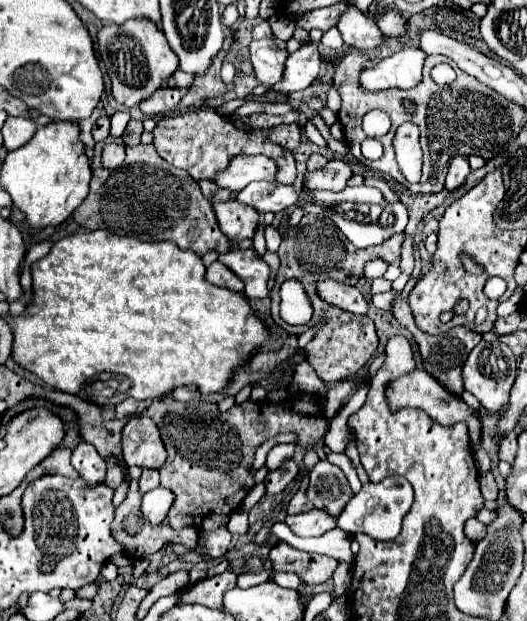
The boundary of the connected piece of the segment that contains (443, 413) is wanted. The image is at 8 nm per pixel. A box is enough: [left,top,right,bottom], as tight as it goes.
[387,368,483,450]

